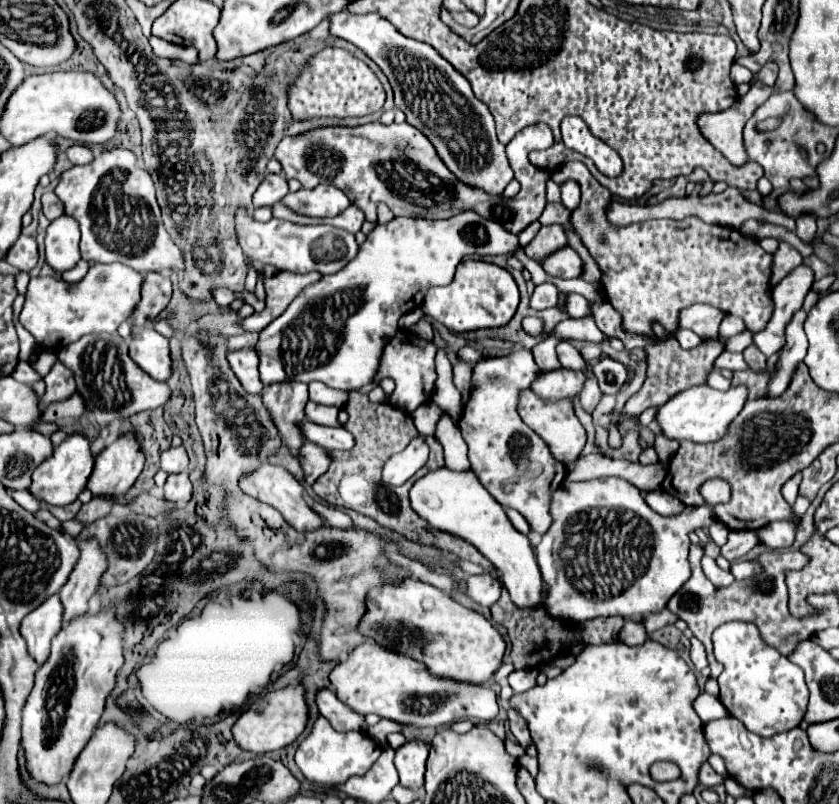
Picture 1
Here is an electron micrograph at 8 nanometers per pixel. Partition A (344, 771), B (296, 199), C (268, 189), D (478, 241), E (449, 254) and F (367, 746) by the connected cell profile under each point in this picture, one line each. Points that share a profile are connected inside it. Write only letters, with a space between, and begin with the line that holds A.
A F
B
C
D E

